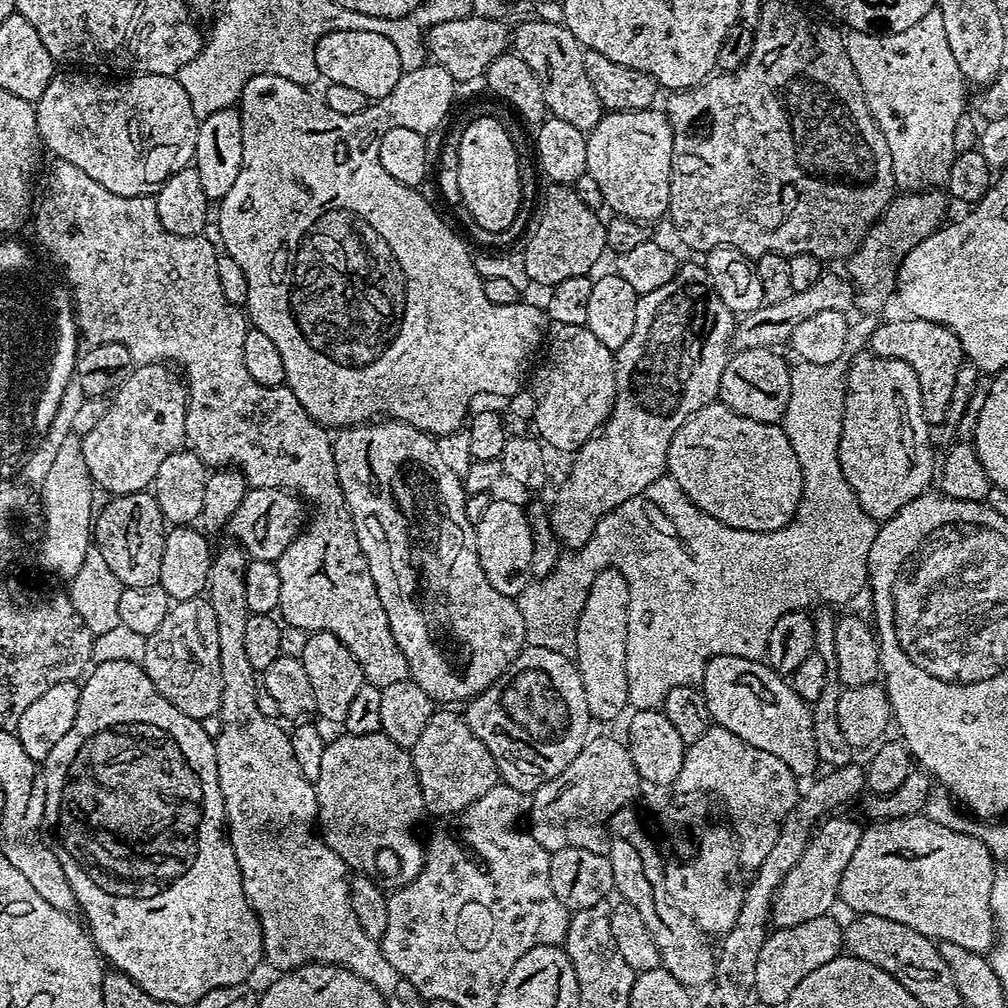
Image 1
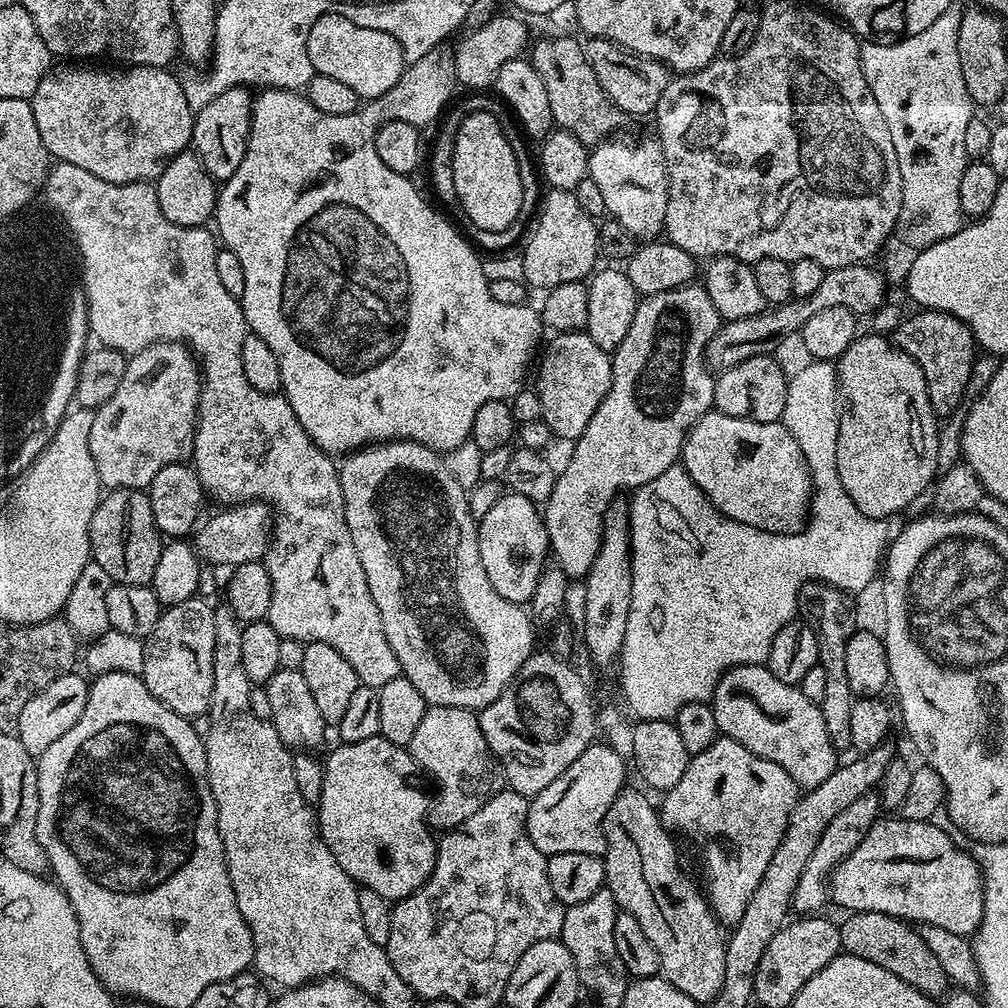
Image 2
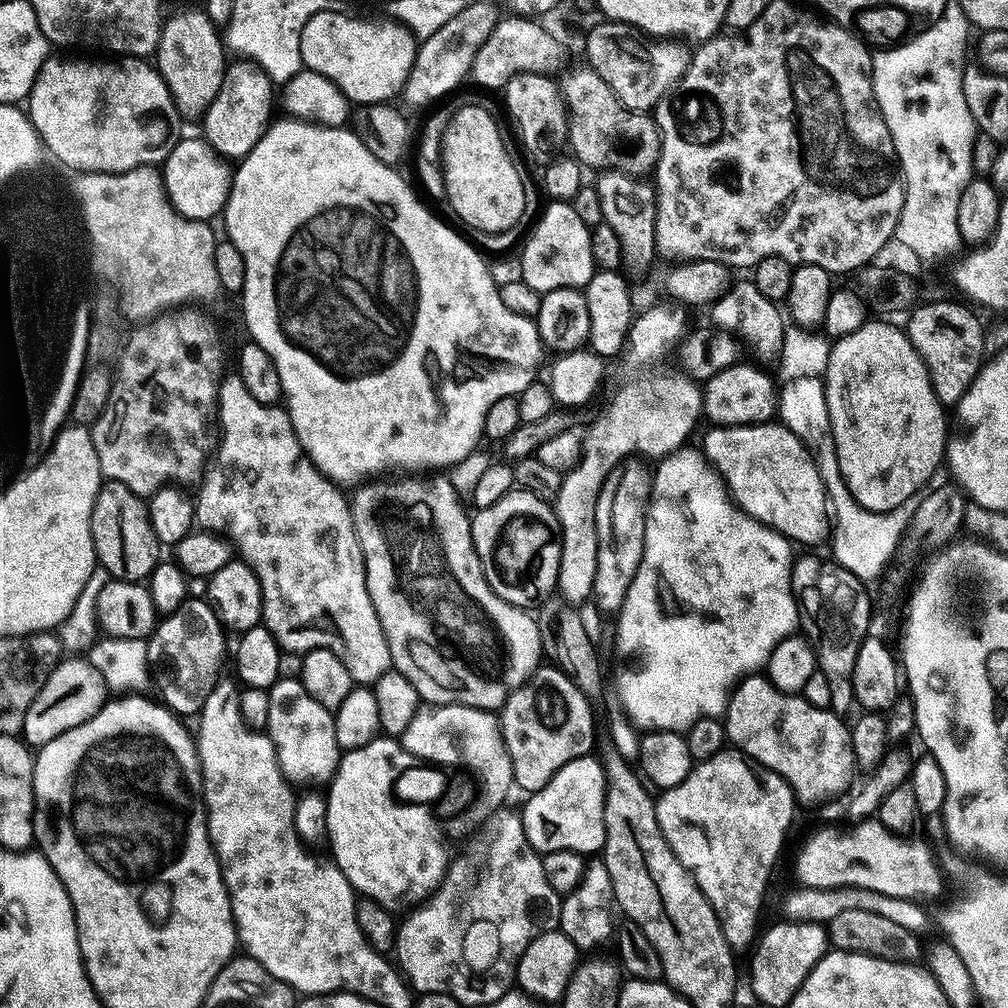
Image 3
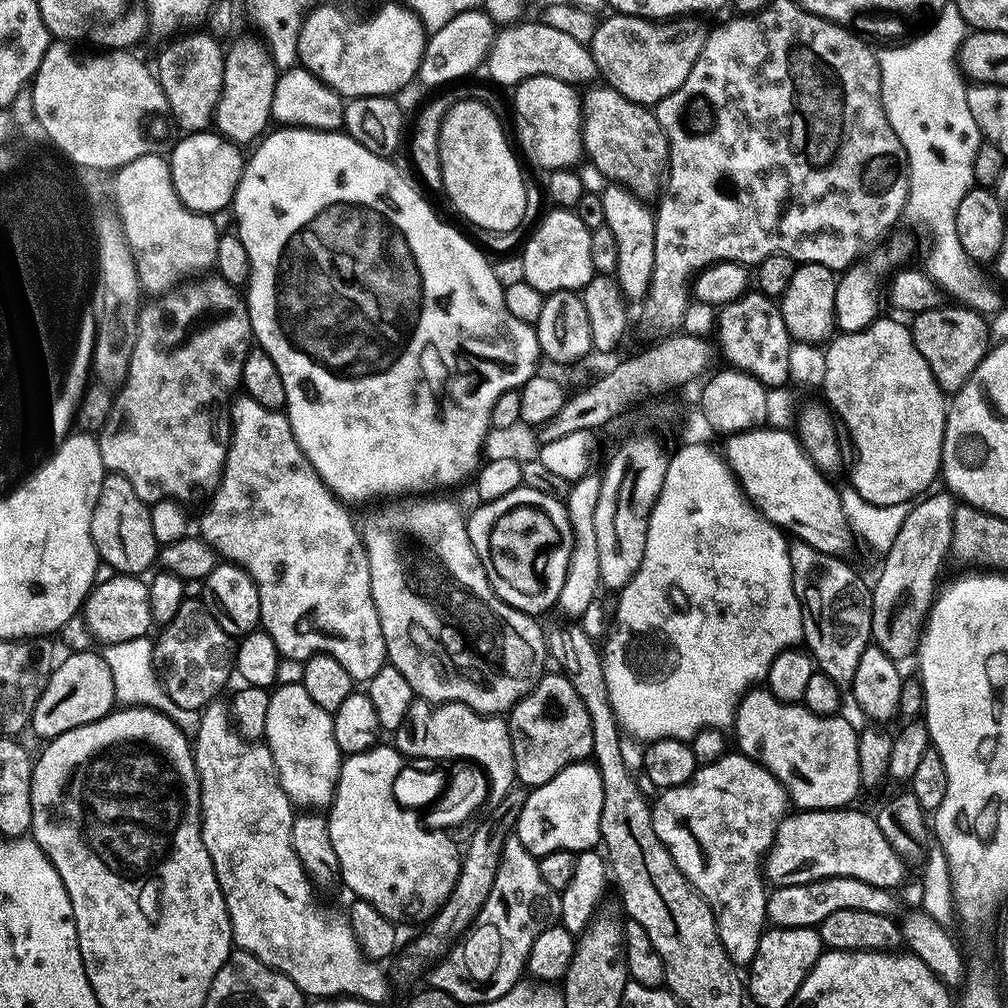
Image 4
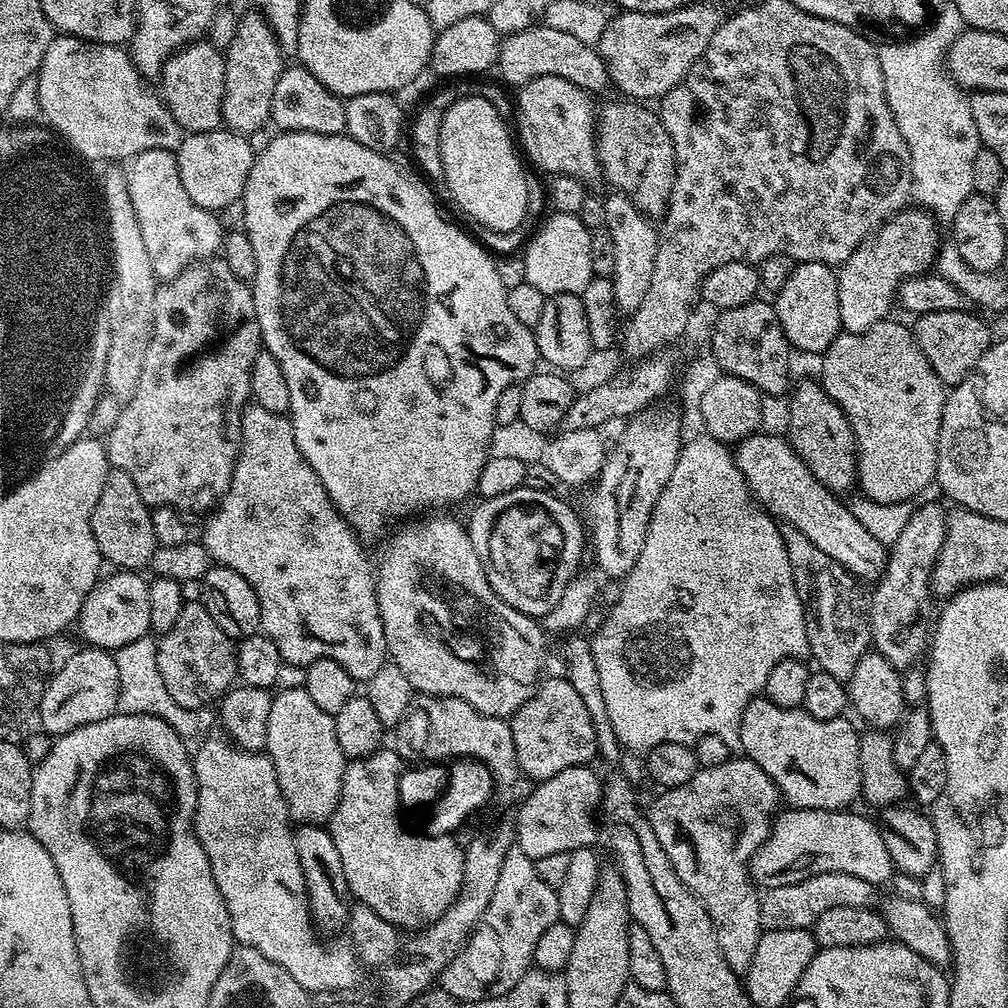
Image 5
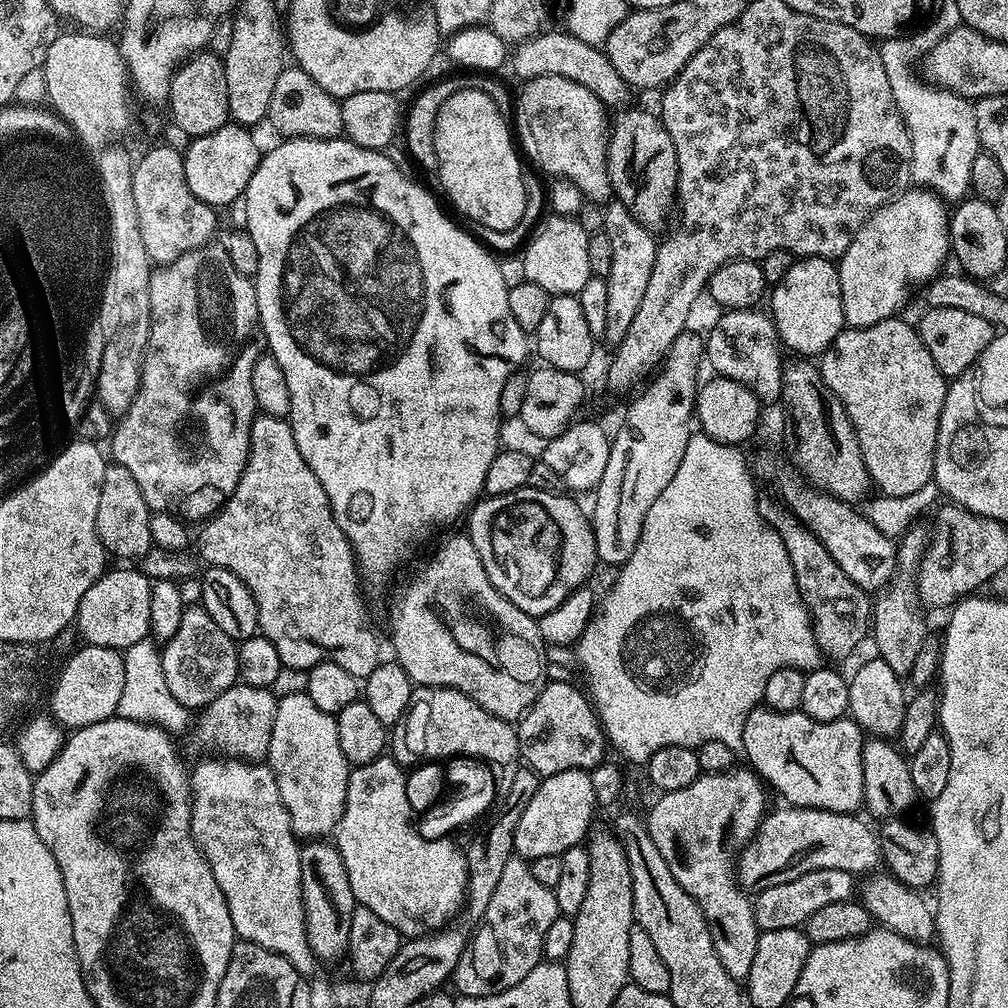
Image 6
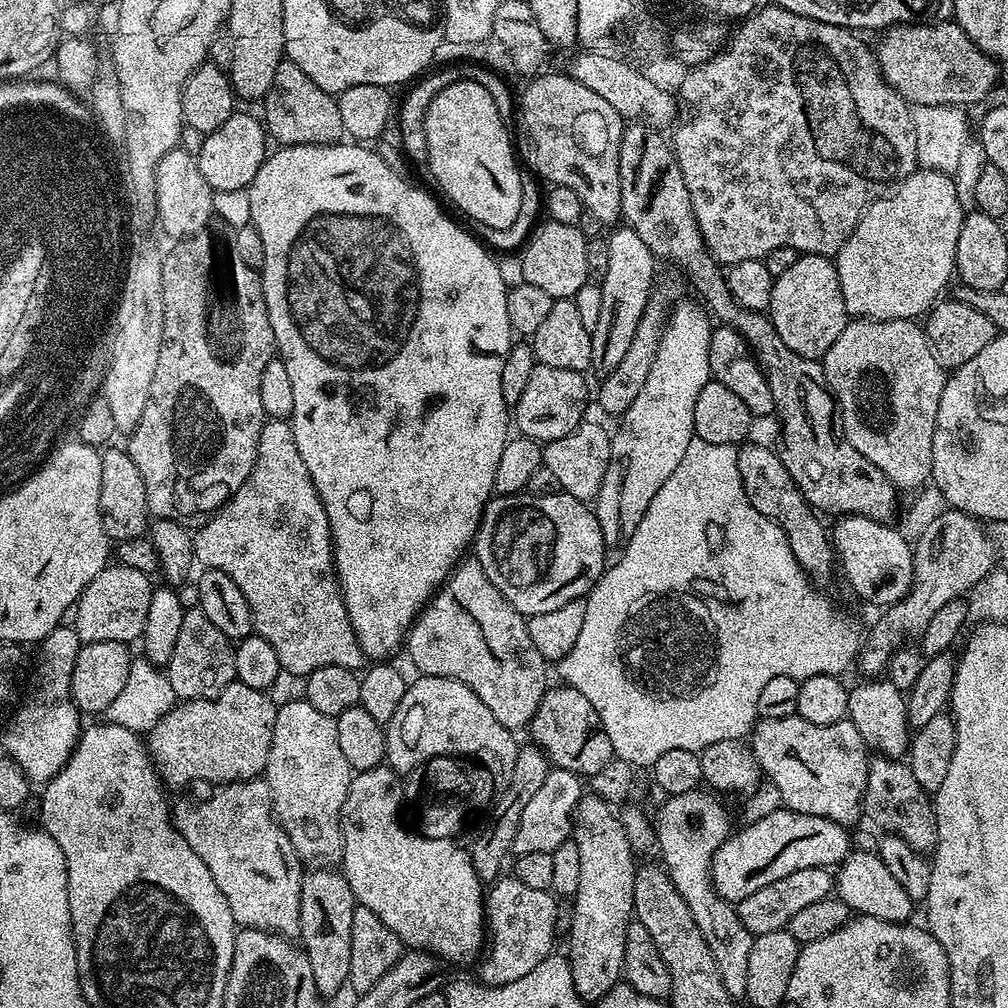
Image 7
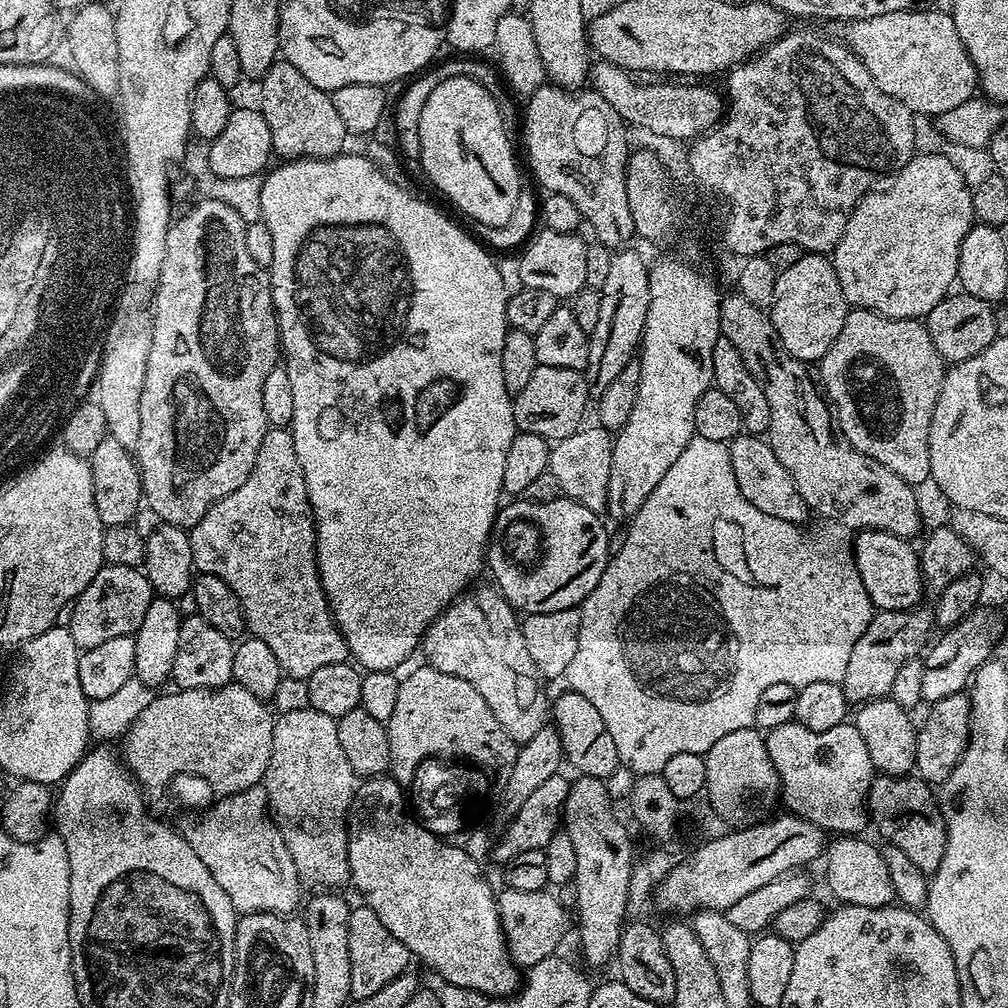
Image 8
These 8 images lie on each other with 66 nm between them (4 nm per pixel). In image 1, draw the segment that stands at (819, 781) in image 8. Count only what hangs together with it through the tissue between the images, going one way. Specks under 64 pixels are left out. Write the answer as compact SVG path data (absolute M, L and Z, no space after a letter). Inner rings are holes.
M716 656L705 668L702 691L706 698L706 706L712 715L712 724L718 728L730 730L730 734L738 734L742 742L754 746L758 750L766 750L766 754L774 754L774 758L782 758L786 766L797 778L811 777L812 771L820 764L820 754L816 749L814 722L810 705L792 689L785 677L768 667L763 659L751 660L744 657Z

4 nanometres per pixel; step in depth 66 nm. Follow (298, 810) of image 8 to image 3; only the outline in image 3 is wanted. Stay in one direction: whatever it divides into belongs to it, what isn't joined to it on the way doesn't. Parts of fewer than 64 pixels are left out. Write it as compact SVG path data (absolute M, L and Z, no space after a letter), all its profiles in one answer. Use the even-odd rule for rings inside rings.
M282 676L268 689L270 714L268 715L268 737L276 748L280 768L289 781L331 781L340 764L342 750L334 734L334 715L322 702L314 702L306 686L297 677Z

